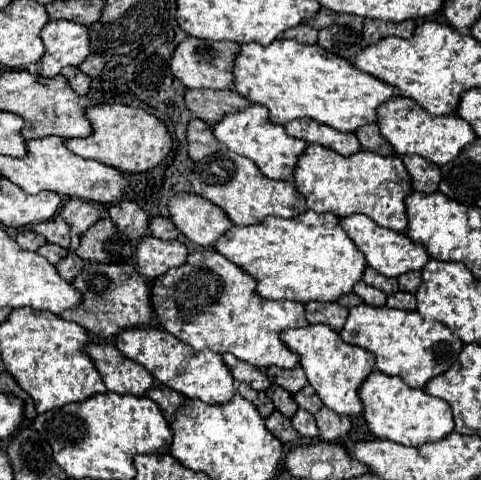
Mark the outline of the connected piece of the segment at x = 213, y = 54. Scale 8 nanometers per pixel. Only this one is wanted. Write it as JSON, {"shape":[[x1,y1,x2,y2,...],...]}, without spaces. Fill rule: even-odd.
{"shape":[[186,37,170,57,170,71,176,79,180,79,188,89,200,87,232,87,232,63,238,55,238,47,232,41,206,41,206,39,190,39]]}

